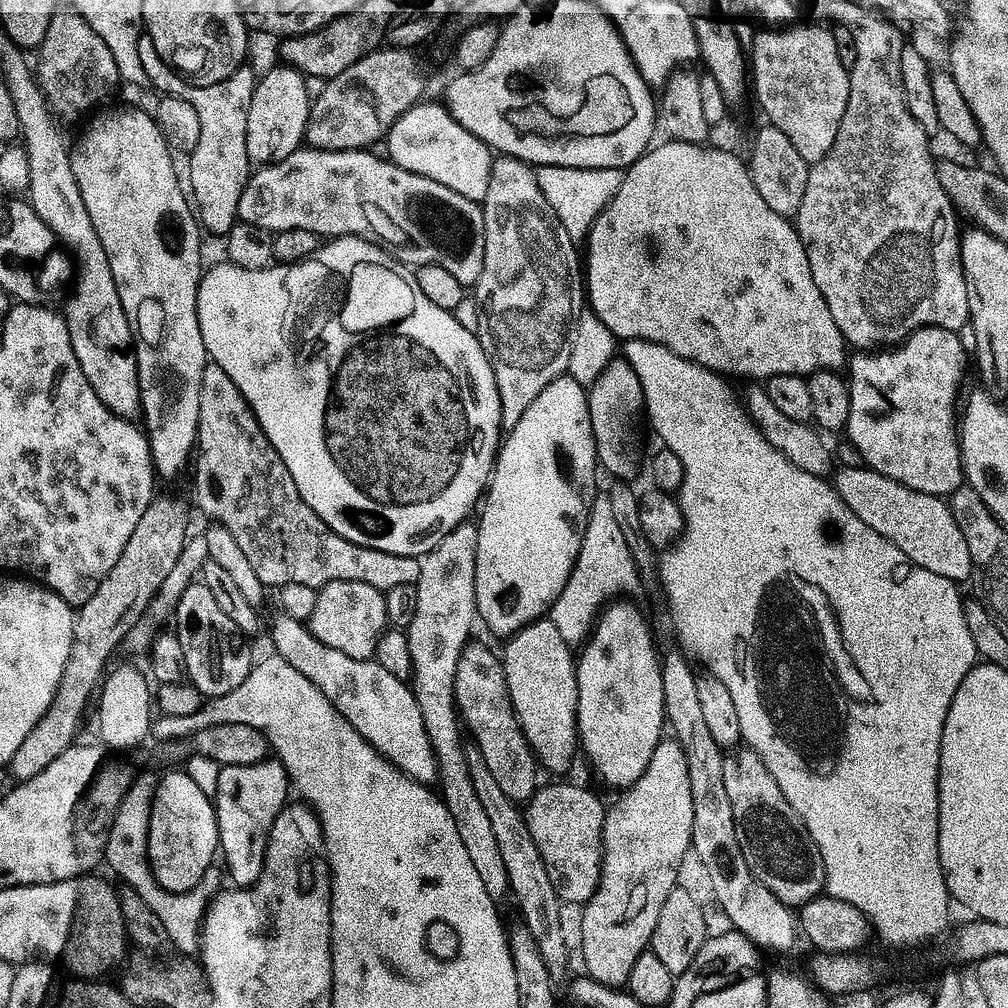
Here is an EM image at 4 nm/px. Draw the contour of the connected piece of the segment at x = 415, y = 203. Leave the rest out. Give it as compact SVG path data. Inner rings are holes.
M301 147L300 151L282 162L269 164L253 171L248 178L246 190L242 194L240 220L250 226L265 228L267 232L273 234L306 230L312 231L319 238L339 238L344 236L344 228L346 228L344 218L348 210L354 212L354 208L360 206L362 202L376 204L404 228L404 236L406 232L410 232L412 238L416 238L428 250L428 256L412 258L413 269L425 268L429 264L442 266L442 270L450 270L450 274L454 274L454 278L462 282L464 289L475 289L476 283L482 278L486 258L486 226L483 207L462 198L462 194L454 194L454 190L446 186L438 186L438 182L430 182L430 178L410 174L393 164L391 159L383 155L382 157L375 156L374 153L375 151L372 150L324 152L321 148Z

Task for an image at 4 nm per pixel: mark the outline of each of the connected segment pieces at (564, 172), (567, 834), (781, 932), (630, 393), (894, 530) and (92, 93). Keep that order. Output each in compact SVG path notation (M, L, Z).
M542 168L536 172L538 186L558 214L562 226L580 242L591 232L594 222L612 204L612 199L622 190L625 173L619 168L610 170L578 170L577 168Z
M552 784L549 788L541 787L536 795L532 797L530 803L526 808L526 817L530 830L533 835L534 842L537 843L538 850L541 851L542 860L546 864L547 873L550 874L550 881L553 882L554 890L560 896L561 901L565 905L580 904L579 906L586 906L594 898L594 894L600 885L600 875L604 866L604 818L606 815L606 804L603 804L598 797L592 792L587 792L584 788L579 788L576 784Z
M683 651L664 652L664 693L666 694L666 724L674 731L690 766L690 786L694 794L694 830L691 851L708 867L712 892L735 931L755 942L757 948L768 952L792 952L798 940L798 920L793 909L784 904L750 870L734 826L734 806L726 791L725 749L714 742L698 699L697 673L692 672L689 657Z
M617 358L610 362L610 366L606 366L606 370L602 374L602 378L598 378L598 382L592 385L588 392L588 409L590 410L590 422L592 423L592 433L596 439L596 459L599 467L604 468L613 477L616 482L632 482L632 479L640 472L640 467L645 467L646 456L644 460L644 452L640 449L640 419L643 421L646 416L646 405L644 402L644 391L642 390L642 382L638 378L638 374L634 374L634 370L628 364L627 360Z
M867 466L859 467L844 468L840 473L838 473L839 471L835 473L837 476L836 480L834 479L834 487L840 501L854 515L862 518L862 522L866 522L866 526L870 526L870 530L874 530L883 540L888 540L895 548L902 550L902 554L906 554L906 558L912 564L918 565L922 570L930 570L930 574L938 574L947 580L963 582L963 580L969 579L971 581L974 576L974 565L970 558L970 546L966 546L966 538L954 518L951 507L939 496L910 490L906 486L872 471Z
M75 10L64 11L57 11L50 22L50 30L38 49L40 65L37 63L34 68L40 88L48 100L48 107L61 121L76 120L86 115L107 96L114 95L116 87L122 84L118 63L110 47L106 46L79 13Z

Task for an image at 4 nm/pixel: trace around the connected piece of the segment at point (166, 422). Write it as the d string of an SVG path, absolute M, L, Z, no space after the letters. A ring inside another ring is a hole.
M135 106L121 112L108 112L89 126L88 133L81 138L77 148L75 145L71 149L71 154L74 178L78 178L78 190L82 190L82 202L86 202L86 210L90 210L90 222L94 222L98 238L102 238L106 258L110 258L118 298L122 298L126 318L132 327L142 420L148 423L146 435L152 448L152 464L161 481L176 480L187 464L189 467L198 448L202 378L210 363L198 322L198 294L205 267L204 248L200 245L202 225L186 195L185 185L184 188L180 185L180 176L172 161L174 153L168 147L156 117L140 112Z

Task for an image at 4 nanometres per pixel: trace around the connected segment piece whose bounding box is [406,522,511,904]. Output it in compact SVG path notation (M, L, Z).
M465 522L460 524L439 544L433 552L420 560L421 578L414 585L416 592L416 613L412 616L412 625L406 628L406 635L410 642L410 658L412 659L411 675L416 676L414 691L416 701L422 710L422 718L426 722L426 732L430 734L432 748L436 751L436 760L440 763L439 779L444 782L442 799L448 805L450 814L458 827L458 834L461 835L462 844L474 863L474 868L481 875L482 882L486 885L486 892L492 901L502 904L511 895L508 870L502 859L494 828L482 808L482 801L478 798L478 790L474 790L474 782L468 769L468 759L464 753L466 747L466 736L462 731L462 720L458 715L456 705L456 675L460 659L464 649L469 647L473 639L472 627L478 624L478 613L476 611L476 563L478 562L478 527L475 523Z

